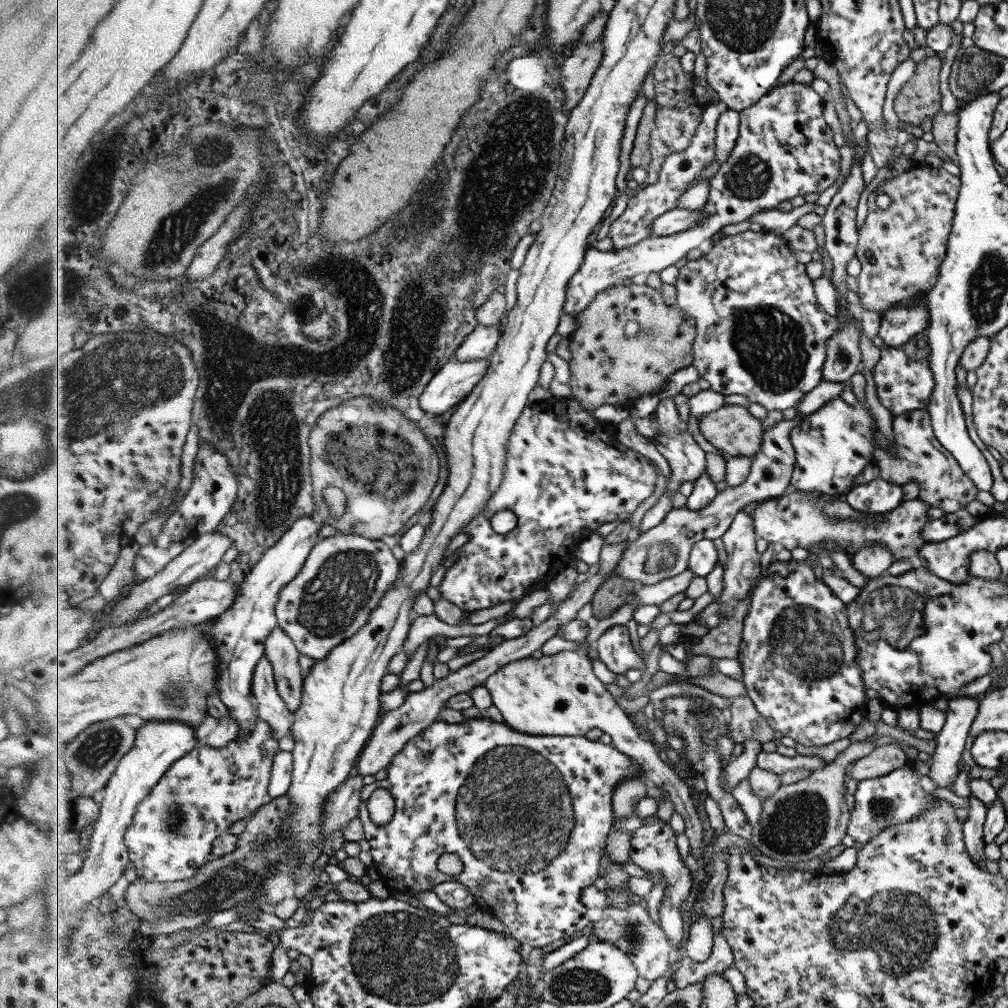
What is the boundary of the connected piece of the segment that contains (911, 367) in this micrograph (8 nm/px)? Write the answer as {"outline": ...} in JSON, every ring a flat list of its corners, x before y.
{"outline":[[885,347,881,351,880,360,871,372,876,386,876,396,891,416,912,410,927,410,931,404,932,388,936,386,936,379,934,379,934,371,928,364,928,357,916,361,910,359,901,347]]}

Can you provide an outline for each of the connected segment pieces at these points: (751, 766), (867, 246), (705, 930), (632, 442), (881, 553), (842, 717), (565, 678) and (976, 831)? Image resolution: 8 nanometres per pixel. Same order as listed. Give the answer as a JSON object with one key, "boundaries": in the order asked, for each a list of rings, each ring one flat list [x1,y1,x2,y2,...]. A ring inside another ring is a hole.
{"boundaries":[[[756,740,744,744,744,752,727,768,727,791,733,792,744,780,751,778,752,772,758,767,760,754,764,752,762,745]],[[923,163,922,166,912,166,902,171,902,174,878,186,877,191,868,196,868,214,864,225,858,230,859,238,855,254,862,264,861,274,856,276,858,293,863,302,860,306,861,311,882,313,896,304,923,297,936,287,941,267,946,259,946,244,952,230,952,218,956,214,956,198,960,184,960,177,952,175,952,172,943,168,926,167],[879,193,886,193,891,197,892,202,885,210,876,205,876,197],[868,250,876,259,874,264,866,256]],[[700,914,696,922,691,924,690,938,683,949,683,955,692,957,695,961,706,962,714,952,714,929,711,924,712,917]],[[630,414,626,419,617,425,617,440,620,440,624,446,640,452,643,457,654,460,658,467,662,470,663,475,670,480,672,469,669,461,663,456,656,447,656,443,649,438,642,436,634,426,634,417]],[[864,547,851,557,851,563,866,578,876,578,886,573,886,569,894,562,894,556,888,548]],[[807,560,788,561,788,576,770,574,762,579,754,591,754,602,746,618,742,654,739,660,744,672,748,694,758,710,780,730,797,743,806,746,824,746,850,736,866,715,866,698,862,686,863,673,856,666,856,640,848,628,848,608,829,588,827,581,816,578,815,568]],[[572,650,560,651,555,655,544,655,541,658,528,657,506,665,500,669,500,672,492,675,485,685,491,690,495,706,502,712,504,720,512,728,516,728,518,732,534,734,534,736,588,736,594,728,600,728,610,734,614,739,615,748,635,758,643,766,646,780,670,794,671,800,674,802,675,811,685,819,687,824,685,834,689,837,696,858,702,860,705,865,708,864,708,860,713,859,708,856,706,826,704,826,702,814,698,812,696,802,694,802,694,792,692,792,690,784,678,772,673,770,671,762,666,759,657,744,644,740,640,730,636,728,636,722,618,704,616,697,606,689,606,684,594,672,594,666,592,666,590,658,584,658,582,654,578,654,578,651]],[[970,795,967,799,967,820,963,823,964,844,966,851,974,859,974,863,978,863,982,869,986,869,984,856,988,854,989,850,983,841,983,825,987,820,989,806,973,795]]]}

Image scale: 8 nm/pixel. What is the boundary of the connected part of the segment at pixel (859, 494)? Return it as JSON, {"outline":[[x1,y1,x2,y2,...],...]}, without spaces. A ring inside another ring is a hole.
{"outline":[[879,477,855,486,842,498,854,510,868,513,892,511,902,502,902,487]]}

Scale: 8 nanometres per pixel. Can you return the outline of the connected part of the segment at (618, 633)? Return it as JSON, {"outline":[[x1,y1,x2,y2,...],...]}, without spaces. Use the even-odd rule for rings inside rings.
{"outline":[[624,624,613,625,597,640,594,652,611,671,626,674,630,668,646,670,645,659,636,652,630,628]]}

